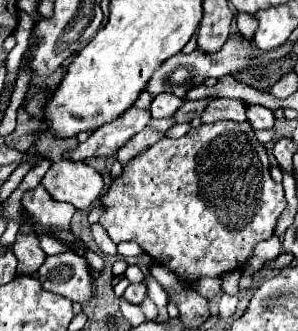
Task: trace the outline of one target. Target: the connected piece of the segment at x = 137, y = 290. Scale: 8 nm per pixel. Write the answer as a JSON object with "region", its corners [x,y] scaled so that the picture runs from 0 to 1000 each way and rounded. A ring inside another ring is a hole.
{"region":[[[470,852],[470,858],[436,858],[409,900],[430,906],[436,918],[470,918],[483,894],[490,894],[490,852]]]}

